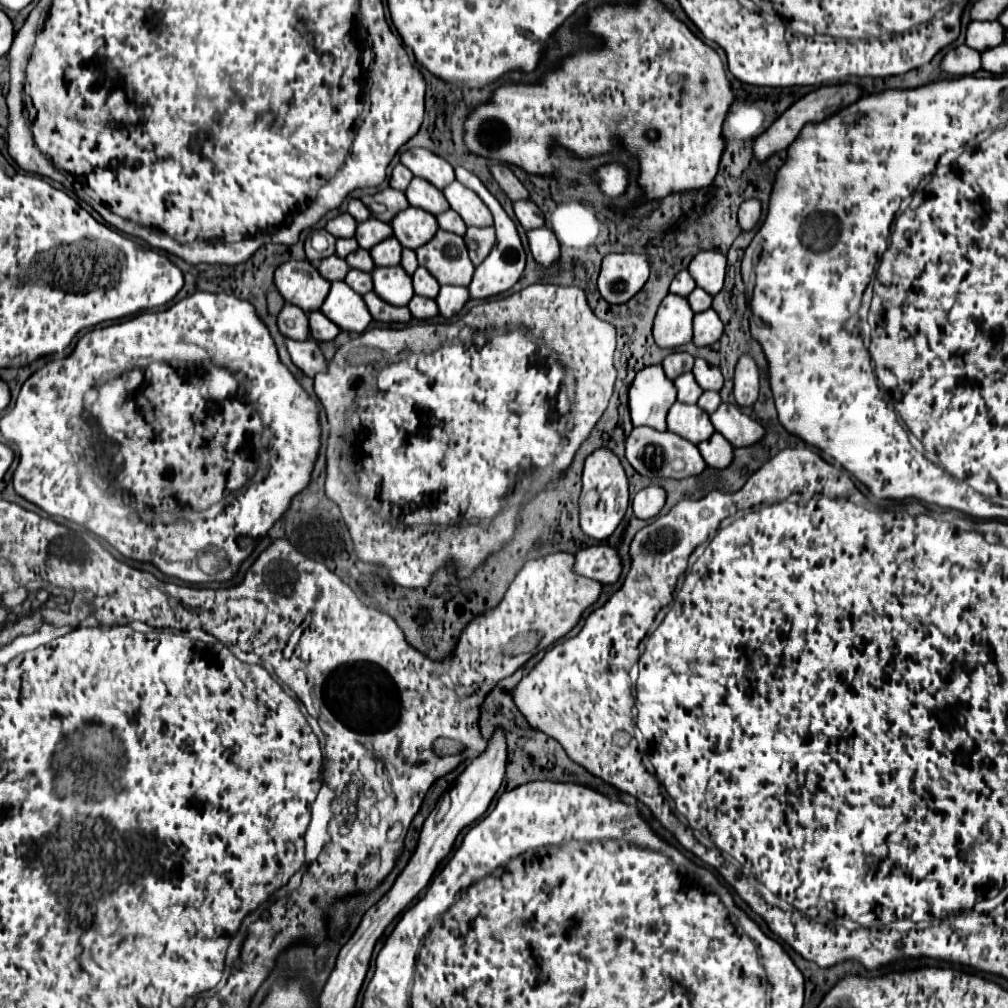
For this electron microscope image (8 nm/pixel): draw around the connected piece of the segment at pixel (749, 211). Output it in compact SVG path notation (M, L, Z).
M748 199L742 203L738 211L738 225L742 231L750 231L756 227L760 219L760 201L758 199Z

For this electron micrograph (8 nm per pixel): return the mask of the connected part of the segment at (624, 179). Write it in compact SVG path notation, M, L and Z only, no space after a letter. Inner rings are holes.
M606 165L602 169L596 171L596 179L598 179L598 187L600 191L608 197L608 199L616 199L620 197L626 187L628 187L628 173L622 165Z

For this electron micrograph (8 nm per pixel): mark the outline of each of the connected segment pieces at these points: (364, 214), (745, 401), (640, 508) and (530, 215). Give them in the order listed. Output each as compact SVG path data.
M352 199L348 203L348 211L354 215L354 219L360 223L360 221L366 221L370 217L370 209L360 201L360 199Z
M742 355L736 373L734 373L734 399L740 407L750 407L758 399L760 375L754 359L750 355Z
M650 485L642 491L638 491L638 495L632 501L634 507L634 515L638 519L652 519L660 513L660 509L666 503L666 491L658 485Z
M516 201L514 213L526 231L538 229L544 225L544 213L532 201Z

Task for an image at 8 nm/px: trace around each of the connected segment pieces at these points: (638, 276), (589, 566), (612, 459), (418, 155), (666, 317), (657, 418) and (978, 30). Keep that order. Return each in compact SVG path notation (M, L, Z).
M610 253L602 261L598 291L610 305L622 305L644 287L648 273L650 265L644 255Z
M610 545L586 547L576 553L576 573L600 581L604 585L616 583L622 573L622 559L618 551Z
M608 447L596 449L594 453L590 453L586 457L582 483L584 483L584 487L582 487L582 495L580 495L580 527L592 539L600 539L600 541L608 539L614 533L614 529L618 527L618 523L622 521L626 507L628 507L628 479L626 479L626 473L624 473L620 459Z
M410 149L402 153L400 161L414 173L414 177L426 179L440 191L454 181L452 165L428 149Z
M666 295L654 319L654 341L658 347L676 349L692 341L692 309L684 297Z
M650 365L638 371L630 391L628 407L634 427L652 427L656 431L666 431L668 409L676 401L676 387L664 375L662 365Z
M972 21L966 33L966 45L976 51L986 51L1004 43L1004 27L998 21Z

